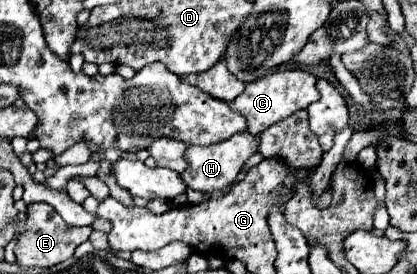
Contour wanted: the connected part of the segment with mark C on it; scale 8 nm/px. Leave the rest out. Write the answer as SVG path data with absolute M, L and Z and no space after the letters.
M282 69L264 75L264 79L258 79L256 83L248 83L246 89L232 101L230 107L248 119L250 135L260 135L264 129L290 117L294 111L306 109L310 103L318 99L320 95L316 91L316 77L312 73L304 69Z

